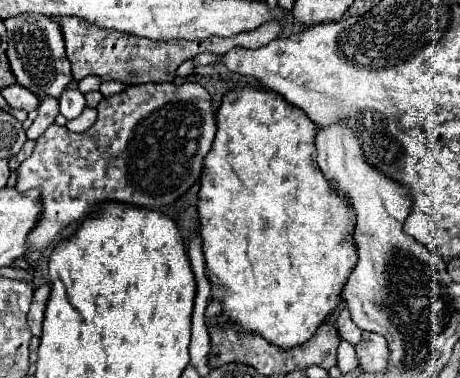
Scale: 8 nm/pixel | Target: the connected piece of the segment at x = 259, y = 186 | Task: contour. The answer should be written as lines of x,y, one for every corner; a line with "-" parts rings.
233,89
223,97
223,103
217,111
217,135
215,135
211,151
205,157
203,175
201,175
201,191
199,191
197,209
199,209
199,221
201,221
205,273
211,283
211,299
221,303
219,315
227,317
231,325
235,325
235,331
261,335
271,345
277,345
281,349
299,347
307,339
313,337
313,333
321,327
321,323
341,305
339,293
357,263
357,253
355,253
353,237
351,237
355,217
351,215
351,209
347,207
343,197
331,191
325,175
315,165
315,143
313,143
315,133
317,133
315,123
299,107
287,103
279,93
259,91
259,89

